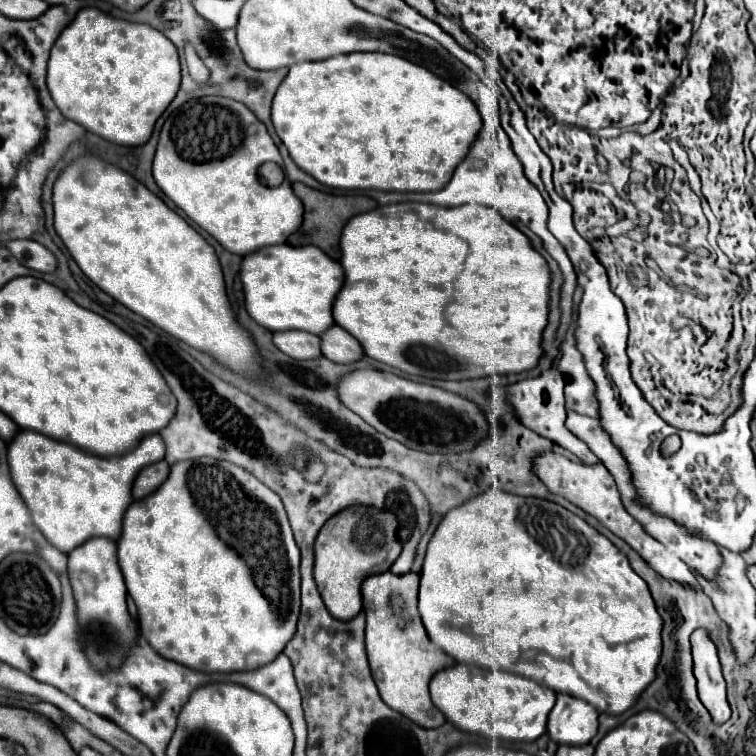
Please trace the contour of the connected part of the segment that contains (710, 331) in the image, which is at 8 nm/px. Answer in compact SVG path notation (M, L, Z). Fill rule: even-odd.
M718 267L718 292L716 294L700 297L693 291L680 291L672 284L660 286L660 284L646 284L646 286L634 286L632 282L614 278L614 292L620 296L620 300L626 306L628 322L630 322L630 336L628 336L628 358L630 358L630 372L634 384L640 388L644 398L654 406L654 410L674 428L680 430L692 430L698 434L716 434L720 432L720 416L704 412L704 408L696 402L692 402L694 396L704 396L712 400L718 392L718 388L724 384L722 374L726 370L726 342L732 332L732 304L735 298L743 292L739 276L729 270ZM683 315L686 318L704 326L708 340L698 346L694 340L694 334L682 334L682 330L676 330L672 326L672 318ZM644 352L650 352L660 362L660 374L662 384L680 400L682 404L676 404L676 400L666 400L656 390L650 368L644 360Z

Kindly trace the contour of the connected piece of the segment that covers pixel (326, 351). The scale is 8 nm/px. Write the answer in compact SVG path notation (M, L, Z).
M330 326L320 336L320 350L326 358L338 364L350 364L364 356L360 342L340 326Z

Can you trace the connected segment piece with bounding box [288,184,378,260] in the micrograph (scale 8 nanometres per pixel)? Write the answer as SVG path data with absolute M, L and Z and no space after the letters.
M292 184L294 188L294 194L302 200L304 204L304 222L300 226L300 230L296 230L288 242L294 244L294 246L304 246L304 244L314 244L318 246L320 250L324 250L330 258L338 260L340 258L340 246L338 246L338 240L340 240L340 234L342 234L342 228L344 224L348 222L348 218L360 214L360 212L368 212L372 208L376 208L378 204L368 198L368 196L334 196L334 194L326 194L326 192L320 192L320 190L314 190L314 188L308 188L304 184Z

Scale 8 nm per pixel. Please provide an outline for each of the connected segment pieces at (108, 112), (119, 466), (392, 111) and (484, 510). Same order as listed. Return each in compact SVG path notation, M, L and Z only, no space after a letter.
M82 8L52 46L48 60L48 90L58 110L86 130L122 146L148 142L156 120L168 108L180 88L178 52L164 34L136 22L114 18L98 8Z
M20 430L12 438L12 444L8 444L10 478L16 490L46 540L66 554L94 536L118 540L124 510L132 504L132 482L136 474L146 464L160 460L164 460L164 440L160 434L148 434L136 450L116 458L100 458L32 430Z
M352 52L352 54L342 54L336 58L328 60L318 60L318 62L300 62L294 64L280 84L274 102L272 102L272 124L284 146L288 148L292 160L310 176L314 176L320 184L330 186L330 188L340 188L340 190L388 190L388 192L432 192L444 188L456 166L462 162L462 158L468 154L474 138L480 132L482 118L472 100L456 90L452 84L446 80L438 78L430 70L424 70L400 56L390 56L390 54L380 54L380 52Z
M488 488L486 492L470 498L468 502L452 508L436 528L434 536L428 542L424 566L420 572L420 600L418 610L424 622L424 628L432 640L432 644L452 656L462 664L478 664L488 670L508 670L520 676L528 676L530 680L552 688L554 692L564 692L576 698L586 700L598 712L606 714L622 714L626 712L642 690L654 680L656 664L662 652L662 618L656 612L654 600L646 582L632 570L628 558L598 530L586 524L580 516L570 510L558 506L550 500L540 498L522 498L500 488Z

